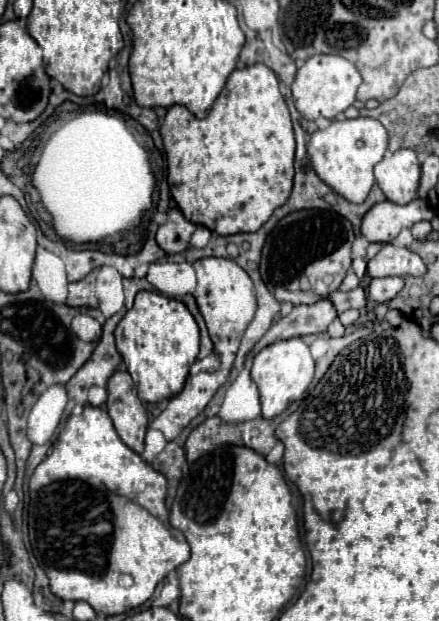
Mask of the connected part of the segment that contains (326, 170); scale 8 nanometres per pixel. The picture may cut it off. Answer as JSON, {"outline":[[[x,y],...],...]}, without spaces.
{"outline":[[[356,117],[344,121],[332,121],[326,129],[312,133],[308,143],[308,157],[316,175],[328,183],[336,193],[352,203],[362,203],[370,187],[374,185],[374,165],[384,157],[388,149],[388,133],[378,119]]]}

